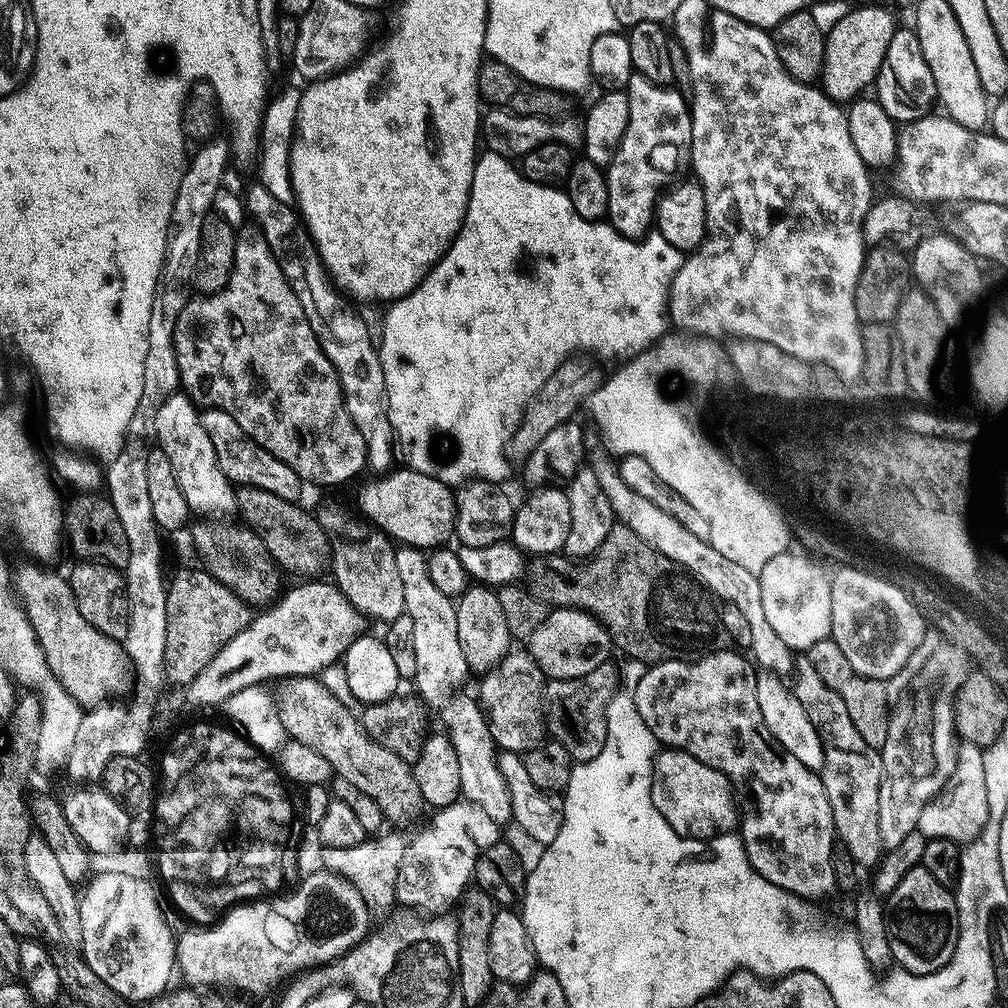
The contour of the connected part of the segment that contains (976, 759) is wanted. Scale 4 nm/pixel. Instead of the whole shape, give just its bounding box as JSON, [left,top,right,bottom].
[916,740,988,846]

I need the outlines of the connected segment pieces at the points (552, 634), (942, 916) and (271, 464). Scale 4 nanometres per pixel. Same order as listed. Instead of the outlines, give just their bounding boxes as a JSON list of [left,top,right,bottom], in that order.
[[526,607,614,682],[885,868,958,976],[200,408,306,502]]

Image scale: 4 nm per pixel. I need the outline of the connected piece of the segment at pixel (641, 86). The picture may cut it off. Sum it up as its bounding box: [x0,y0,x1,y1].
[607,74,692,240]

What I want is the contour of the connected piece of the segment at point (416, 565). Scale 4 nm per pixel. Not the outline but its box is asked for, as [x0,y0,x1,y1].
[396,546,458,676]

